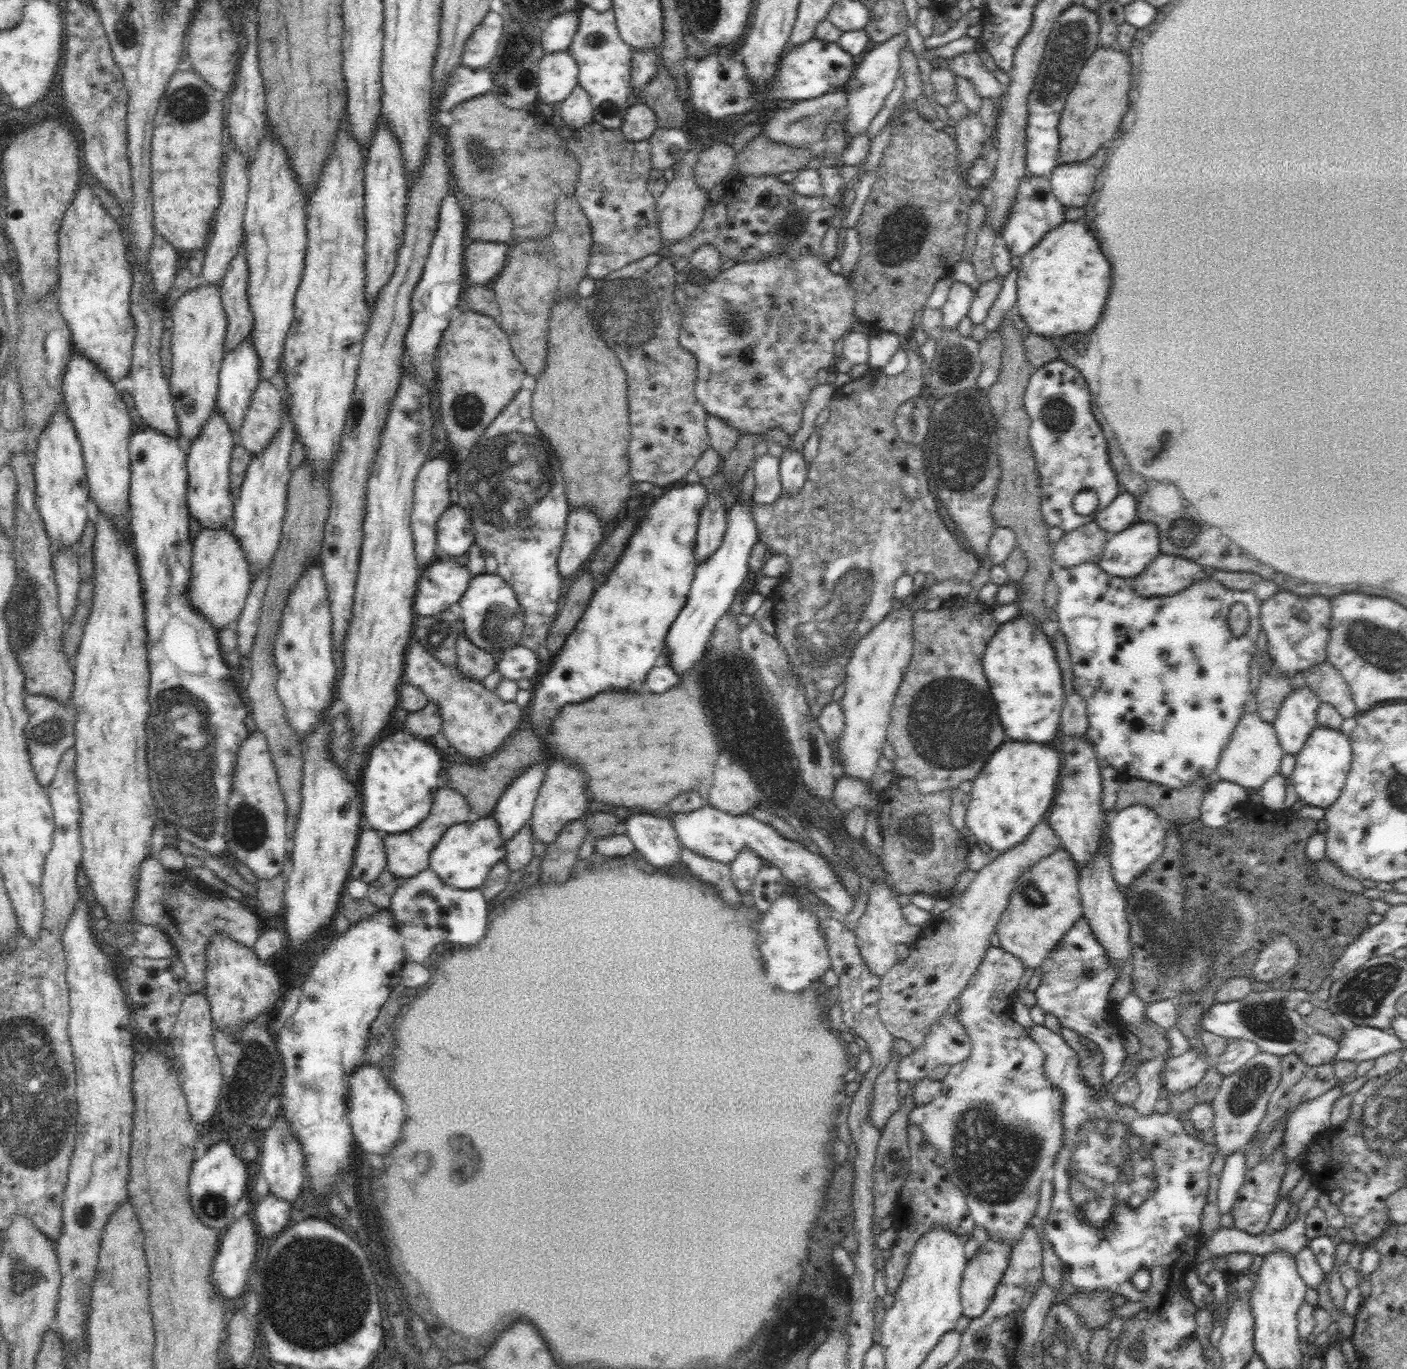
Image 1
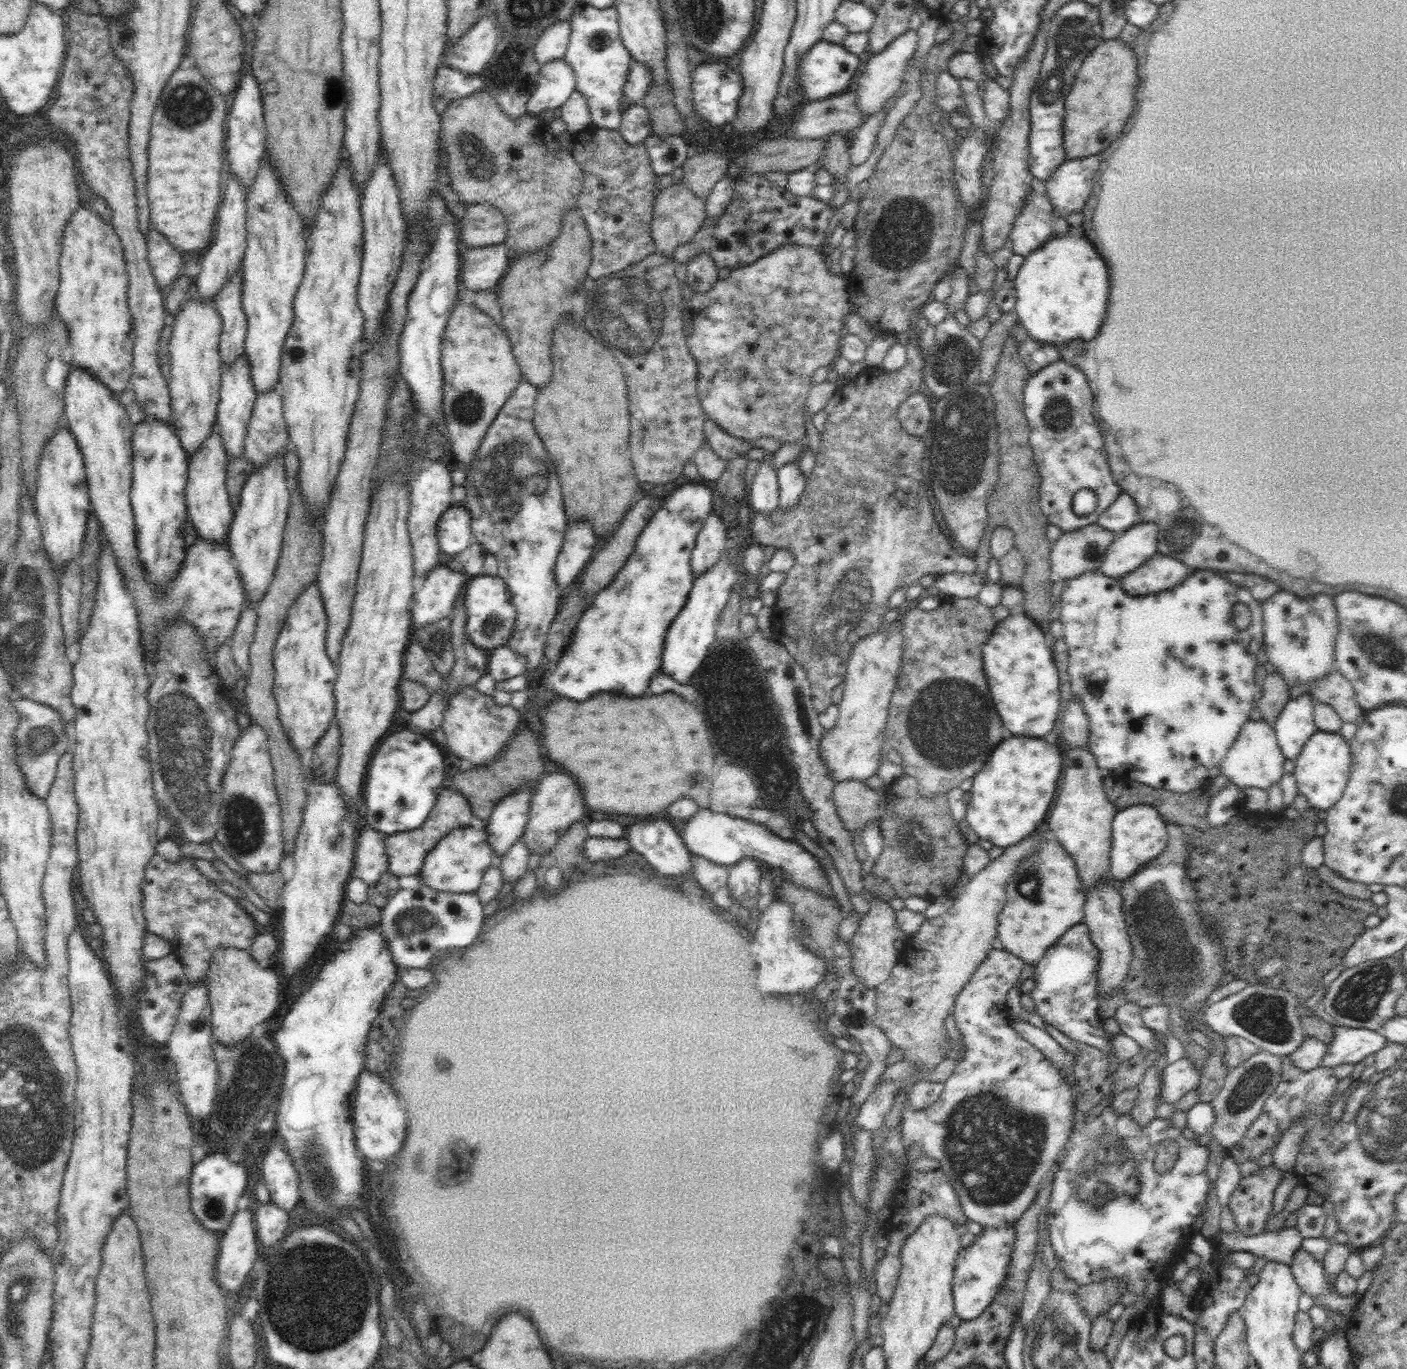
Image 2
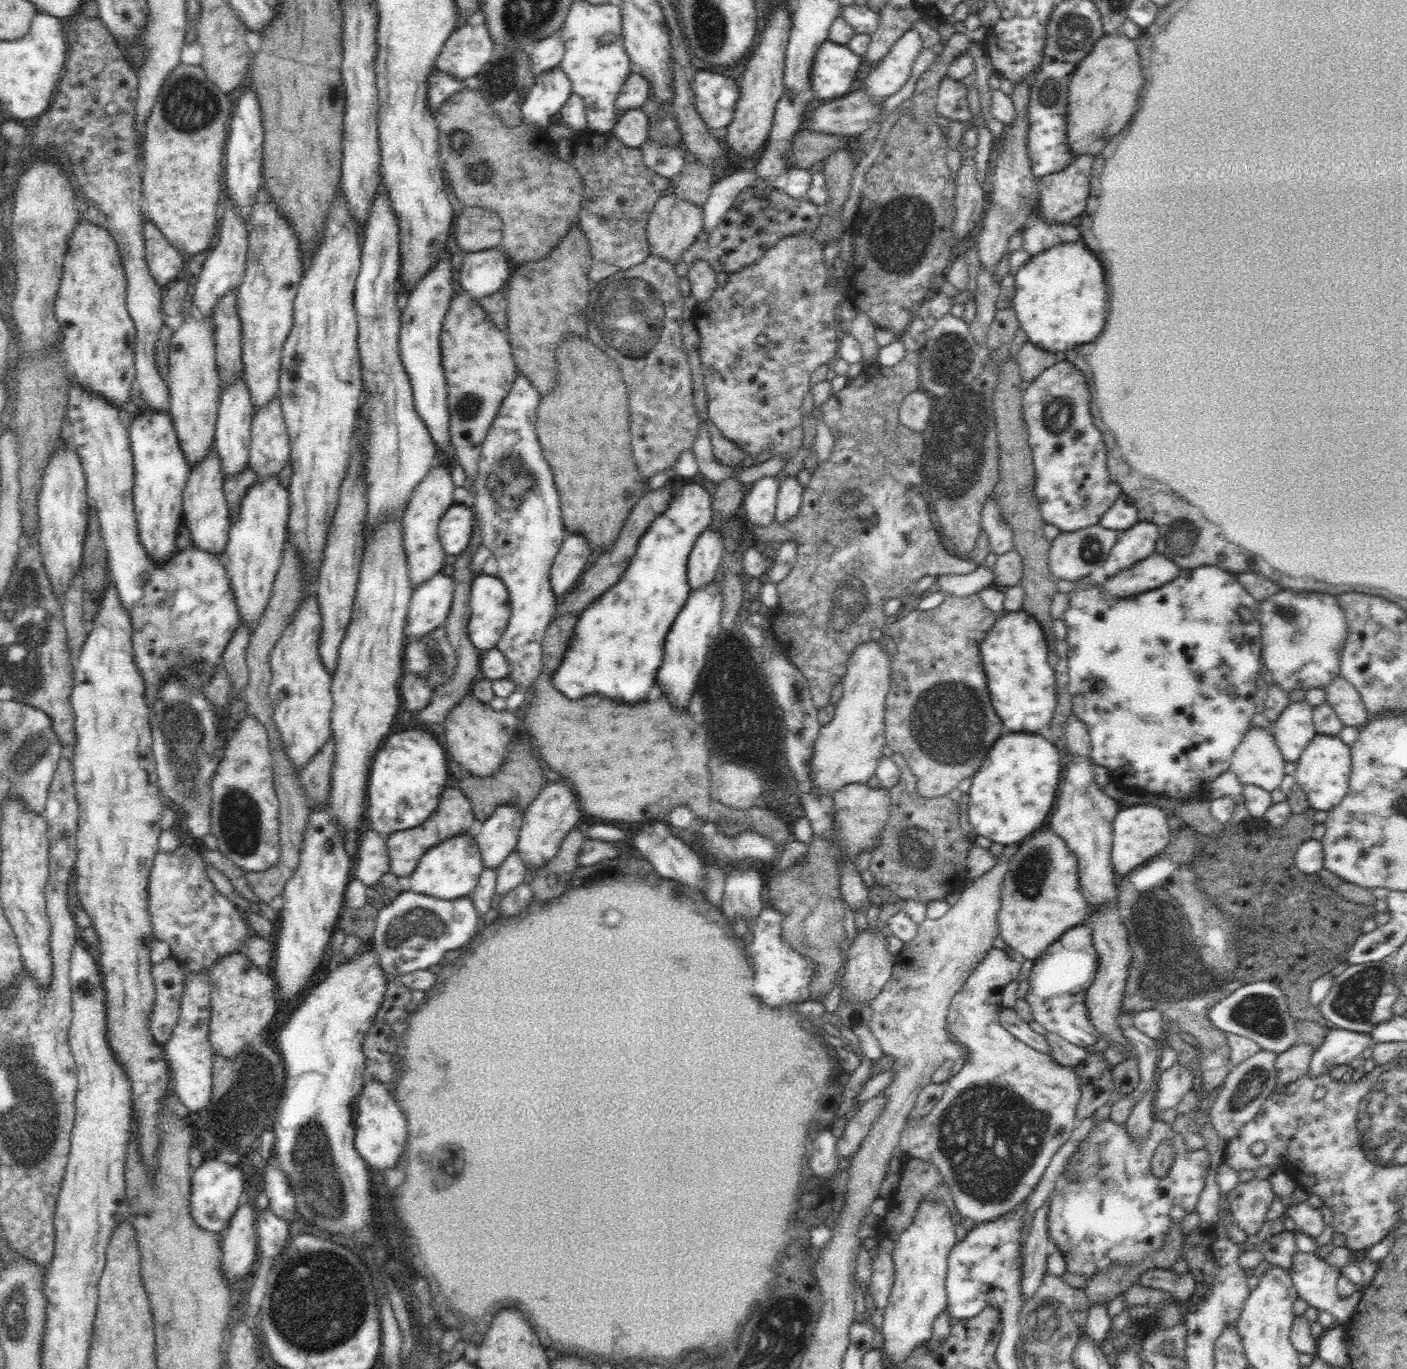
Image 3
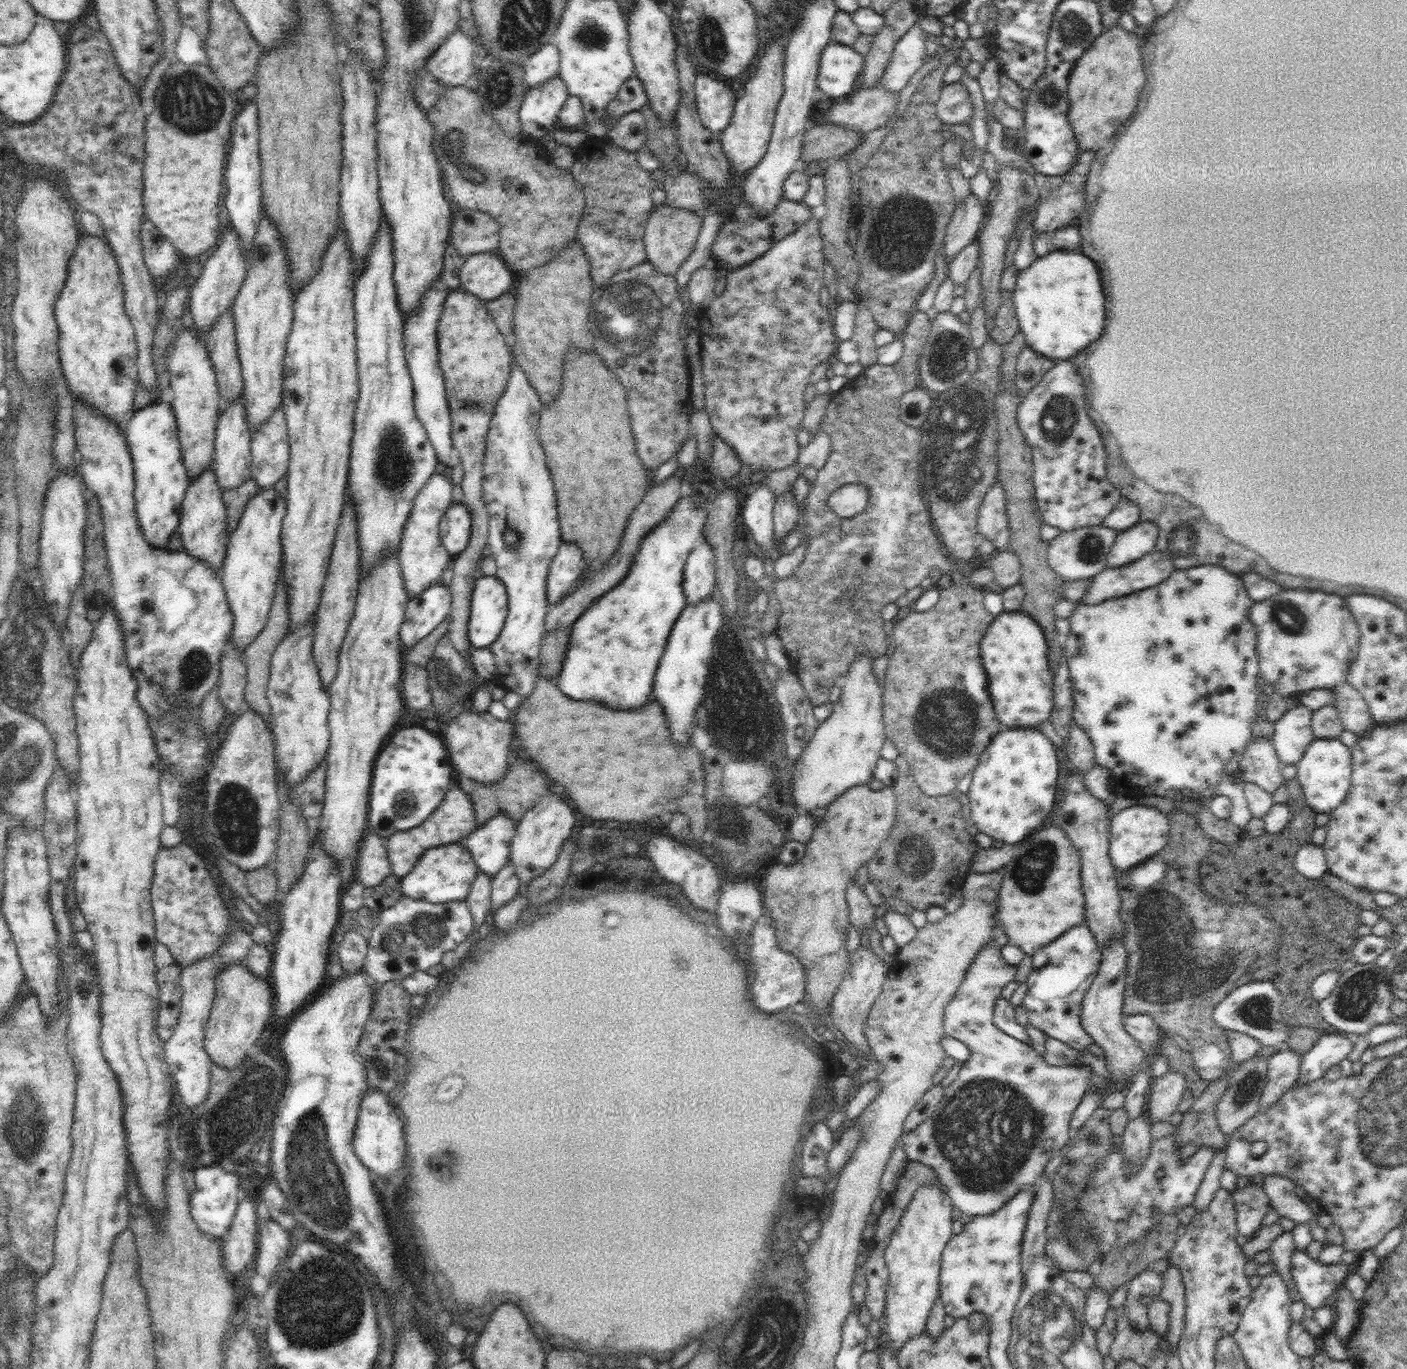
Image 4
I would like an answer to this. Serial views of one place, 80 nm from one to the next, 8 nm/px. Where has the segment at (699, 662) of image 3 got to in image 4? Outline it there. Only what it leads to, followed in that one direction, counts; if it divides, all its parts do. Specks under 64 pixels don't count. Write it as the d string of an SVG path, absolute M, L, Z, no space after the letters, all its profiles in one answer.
M713 596L698 604L687 604L672 627L660 659L654 680L654 696L664 708L668 728L676 742L688 740L696 730L696 710L704 698L705 679L711 669L713 642L724 621L721 609Z

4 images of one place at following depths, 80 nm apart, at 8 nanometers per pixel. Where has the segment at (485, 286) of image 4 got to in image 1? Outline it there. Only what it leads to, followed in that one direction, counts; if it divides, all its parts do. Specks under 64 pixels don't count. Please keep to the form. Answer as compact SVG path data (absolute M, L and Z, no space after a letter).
M472 241L463 254L467 281L491 285L503 269L509 246L507 243Z

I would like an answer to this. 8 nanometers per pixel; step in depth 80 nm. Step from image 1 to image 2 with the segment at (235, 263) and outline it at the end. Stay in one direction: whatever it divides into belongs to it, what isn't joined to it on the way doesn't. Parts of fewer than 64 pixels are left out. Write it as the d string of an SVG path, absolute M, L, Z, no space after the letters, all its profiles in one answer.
M241 268L229 283L214 298L216 311L222 319L220 336L221 366L232 366L235 360L244 356L248 321L242 309L243 271Z

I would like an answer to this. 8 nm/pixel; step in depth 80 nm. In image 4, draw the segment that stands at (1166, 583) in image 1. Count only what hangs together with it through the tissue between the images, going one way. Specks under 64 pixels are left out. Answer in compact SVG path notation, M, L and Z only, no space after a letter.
M1156 550L1150 551L1142 558L1121 567L1110 568L1106 566L1093 577L1082 600L1086 604L1100 604L1110 599L1138 593L1145 588L1156 586L1166 580L1175 568L1176 566L1171 557Z

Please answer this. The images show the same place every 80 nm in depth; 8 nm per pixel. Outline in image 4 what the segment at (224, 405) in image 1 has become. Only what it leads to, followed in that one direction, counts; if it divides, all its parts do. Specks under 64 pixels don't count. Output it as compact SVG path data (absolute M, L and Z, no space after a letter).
M243 396L235 398L227 404L219 414L215 432L215 475L221 492L229 488L236 488L252 477L251 432L244 410Z

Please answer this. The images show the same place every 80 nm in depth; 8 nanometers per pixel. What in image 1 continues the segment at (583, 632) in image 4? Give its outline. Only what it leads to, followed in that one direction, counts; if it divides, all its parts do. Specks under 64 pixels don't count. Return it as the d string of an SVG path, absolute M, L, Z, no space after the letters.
M688 483L681 488L668 490L652 506L648 506L646 514L640 518L628 544L624 546L622 556L608 571L605 581L595 588L587 609L542 678L534 699L530 701L530 720L534 724L550 726L558 710L568 702L582 702L604 690L640 690L644 686L648 672L660 663L666 652L668 631L686 604L695 579L698 521L708 495L703 484Z

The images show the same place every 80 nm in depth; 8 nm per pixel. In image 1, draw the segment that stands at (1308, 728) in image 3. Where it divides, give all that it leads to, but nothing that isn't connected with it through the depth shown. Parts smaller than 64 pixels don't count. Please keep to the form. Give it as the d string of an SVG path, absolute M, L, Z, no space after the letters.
M1308 685L1294 689L1283 700L1273 722L1280 746L1285 754L1297 755L1312 729L1318 725L1319 696Z

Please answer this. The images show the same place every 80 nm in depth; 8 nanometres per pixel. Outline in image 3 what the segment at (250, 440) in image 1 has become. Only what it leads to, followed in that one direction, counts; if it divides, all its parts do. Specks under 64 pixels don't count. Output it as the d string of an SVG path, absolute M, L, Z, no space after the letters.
M277 396L266 406L256 408L251 422L251 444L249 449L249 466L256 472L257 480L266 480L273 474L278 474L291 459L289 434L287 433L285 418L281 409L281 402Z

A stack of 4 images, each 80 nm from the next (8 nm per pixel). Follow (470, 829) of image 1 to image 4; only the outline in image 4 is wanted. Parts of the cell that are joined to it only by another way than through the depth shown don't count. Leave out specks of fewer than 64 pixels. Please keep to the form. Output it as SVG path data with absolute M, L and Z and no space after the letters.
M452 842L426 850L414 869L400 878L401 890L404 895L414 900L426 900L434 903L465 900L477 872L478 867L476 867L466 844Z

